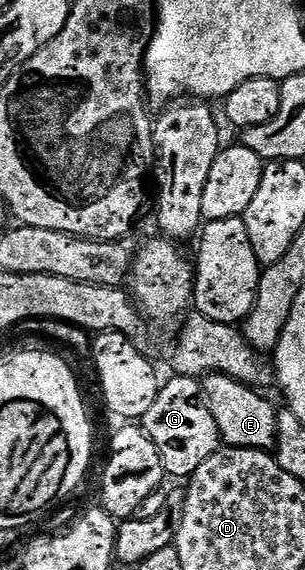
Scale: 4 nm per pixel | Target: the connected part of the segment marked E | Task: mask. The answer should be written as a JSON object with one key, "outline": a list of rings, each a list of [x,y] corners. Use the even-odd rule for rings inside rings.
{"outline":[[[206,374],[200,379],[201,387],[207,400],[207,408],[211,408],[211,416],[215,416],[215,424],[221,433],[224,445],[235,448],[251,448],[252,450],[272,451],[277,445],[277,412],[278,407],[272,406],[265,398],[260,398],[258,391],[251,386],[244,386],[242,382],[236,382],[222,374]]]}

